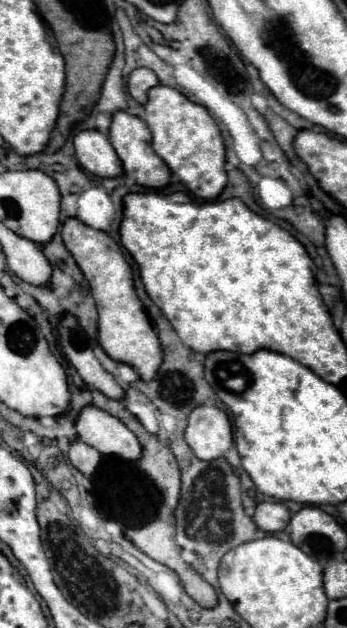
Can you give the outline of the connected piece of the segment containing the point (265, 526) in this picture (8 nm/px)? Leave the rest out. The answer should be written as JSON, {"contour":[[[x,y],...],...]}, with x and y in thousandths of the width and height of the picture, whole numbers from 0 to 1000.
{"contour":[[[781,798],[746,801],[735,811],[735,820],[729,820],[729,830],[741,833],[741,839],[769,849],[816,846],[827,839],[833,826],[839,826],[833,811],[816,801],[781,801]]]}

